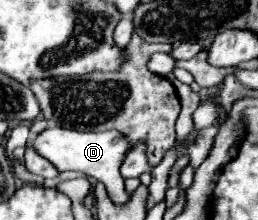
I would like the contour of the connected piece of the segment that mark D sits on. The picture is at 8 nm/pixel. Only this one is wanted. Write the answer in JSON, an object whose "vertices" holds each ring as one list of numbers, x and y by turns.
{"vertices":[[54,126,54,128,46,128,44,132,40,132,34,140,28,142,28,146,40,152,40,156,44,156,60,172,74,170,74,172,82,172,102,182,114,204,125,204,129,200,131,194,125,190,124,178,120,174,120,164,126,152,130,150,130,144,118,132,76,132,76,130]]}

